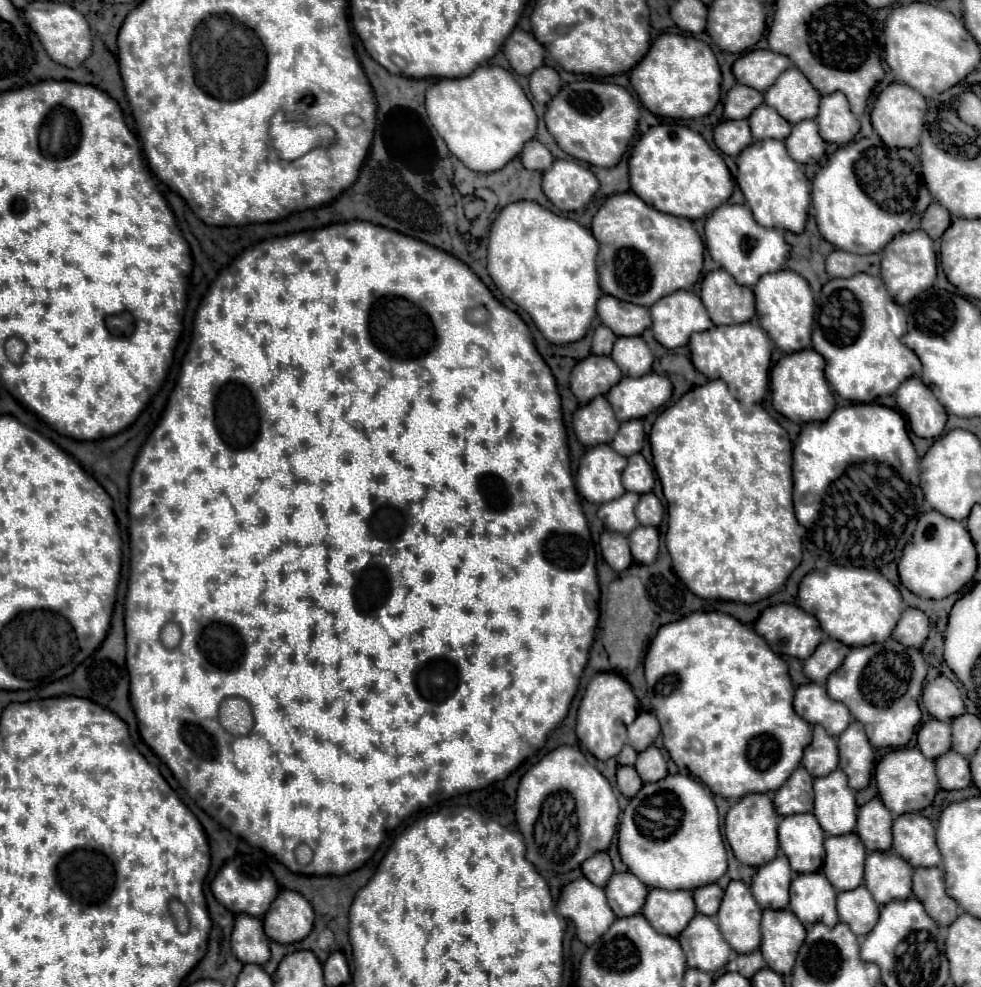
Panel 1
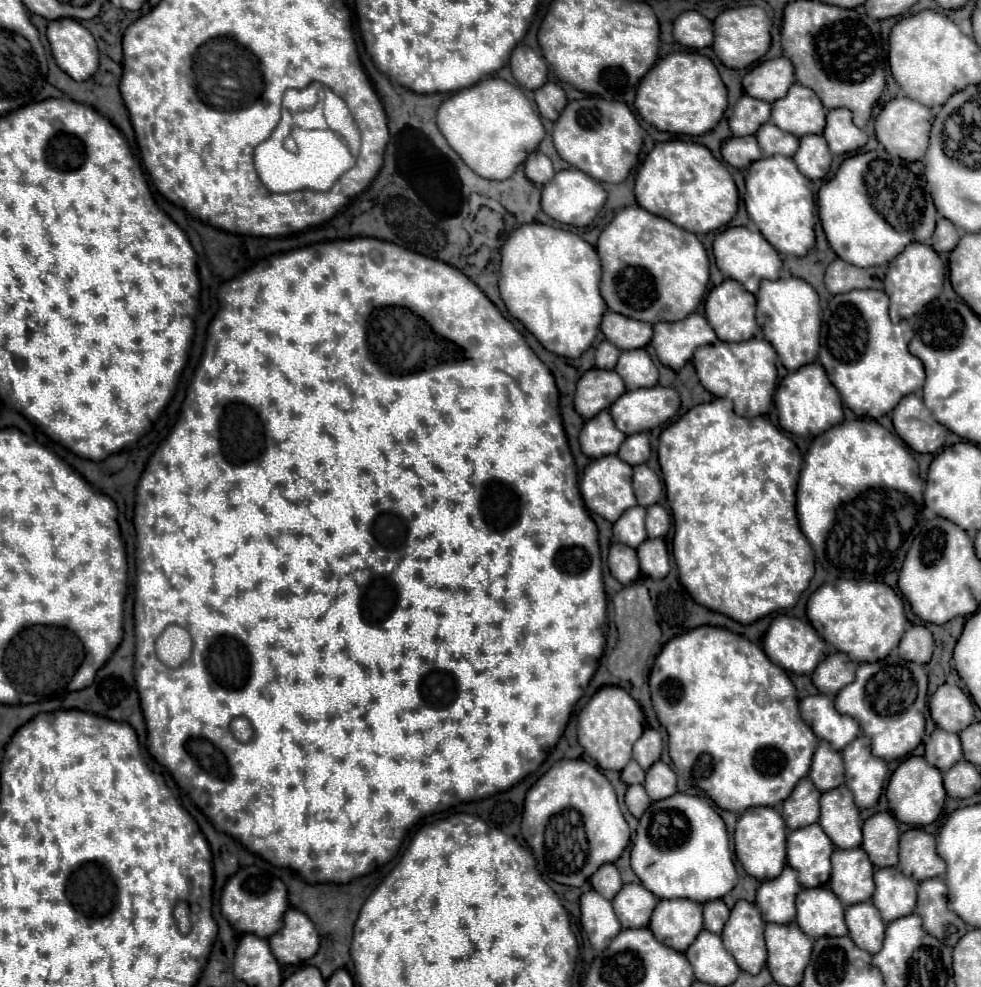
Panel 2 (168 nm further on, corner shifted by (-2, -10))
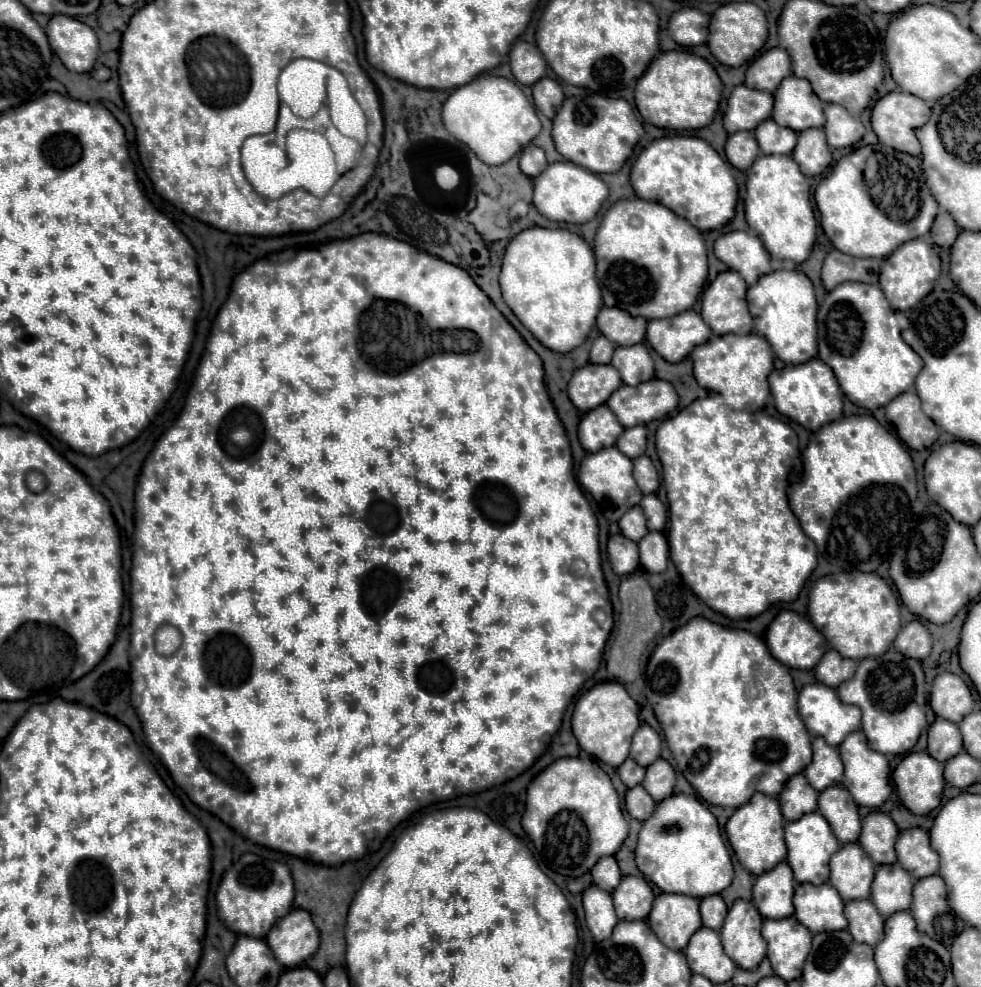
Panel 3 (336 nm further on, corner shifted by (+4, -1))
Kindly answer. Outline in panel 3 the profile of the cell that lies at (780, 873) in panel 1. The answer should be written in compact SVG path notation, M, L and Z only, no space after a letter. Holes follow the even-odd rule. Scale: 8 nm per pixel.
M786 861L778 863L772 871L760 875L754 883L754 905L758 907L762 917L768 919L784 919L794 913L792 893L794 893L794 877L792 869Z

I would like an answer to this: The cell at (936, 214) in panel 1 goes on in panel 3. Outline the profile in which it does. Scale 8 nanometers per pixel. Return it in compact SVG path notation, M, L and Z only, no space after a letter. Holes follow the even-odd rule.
M940 209L940 213L936 215L936 221L932 225L932 241L944 249L950 249L952 243L956 241L958 235L958 225L954 223L952 215L948 215L948 211Z

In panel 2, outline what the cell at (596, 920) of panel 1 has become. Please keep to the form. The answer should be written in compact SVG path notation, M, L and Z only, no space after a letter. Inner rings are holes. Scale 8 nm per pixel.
M588 890L580 898L580 908L580 922L590 938L590 944L594 946L594 950L606 950L610 940L622 930L612 910L612 902L604 896L598 896L598 892Z

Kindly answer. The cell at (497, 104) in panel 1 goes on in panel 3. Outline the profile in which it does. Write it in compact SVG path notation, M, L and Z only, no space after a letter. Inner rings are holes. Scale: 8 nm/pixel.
M480 75L472 83L466 83L452 91L452 95L442 105L442 123L446 131L466 143L480 161L486 165L502 165L510 161L518 151L522 151L530 141L540 133L540 119L532 107L532 103L526 99L522 89L504 77L492 77L492 75Z

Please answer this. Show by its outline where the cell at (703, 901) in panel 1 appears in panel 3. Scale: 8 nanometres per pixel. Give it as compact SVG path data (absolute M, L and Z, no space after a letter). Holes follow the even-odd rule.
M710 895L708 899L700 901L700 915L702 915L702 925L704 927L720 931L726 913L728 913L728 907L722 901L720 895Z

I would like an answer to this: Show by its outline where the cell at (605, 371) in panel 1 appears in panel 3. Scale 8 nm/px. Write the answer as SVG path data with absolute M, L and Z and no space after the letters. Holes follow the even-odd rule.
M588 363L574 371L568 383L568 397L580 411L592 411L622 385L618 371L612 365Z

